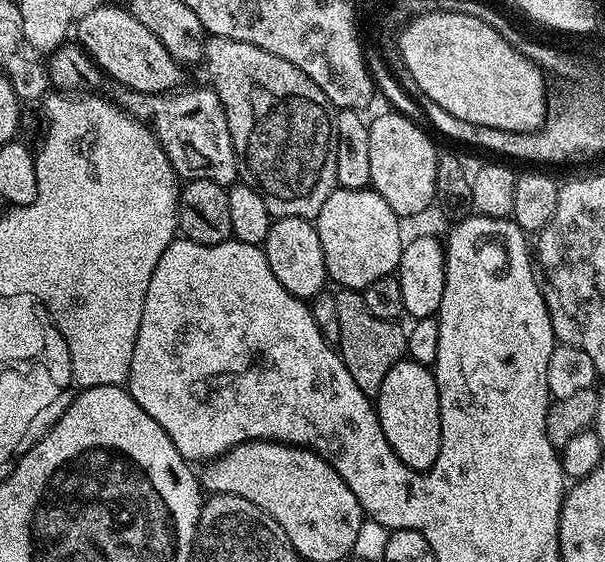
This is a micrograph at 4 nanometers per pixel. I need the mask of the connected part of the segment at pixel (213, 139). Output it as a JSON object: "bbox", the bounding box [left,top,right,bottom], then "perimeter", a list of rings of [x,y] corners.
{"bbox":[112,86,240,186],"perimeter":[[[118,86],[112,99],[118,107],[154,131],[168,162],[172,162],[174,173],[183,181],[207,180],[223,186],[233,185],[239,179],[240,165],[230,145],[224,106],[209,86],[185,88],[168,92],[134,92]]]}

